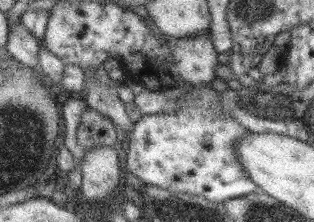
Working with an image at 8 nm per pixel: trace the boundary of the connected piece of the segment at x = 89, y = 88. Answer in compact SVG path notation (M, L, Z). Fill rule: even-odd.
M85 68L84 71L84 103L99 114L109 118L119 131L120 144L124 149L129 145L130 133L133 131L133 122L125 114L123 103L119 101L116 91L103 84L95 82L95 69Z

